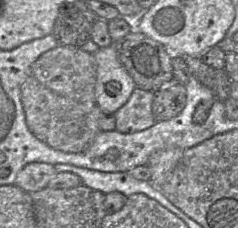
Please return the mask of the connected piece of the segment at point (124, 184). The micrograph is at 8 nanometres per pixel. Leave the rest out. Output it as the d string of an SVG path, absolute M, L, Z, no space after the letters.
M56 164L54 166L57 173L73 173L81 178L82 185L105 195L111 192L120 192L126 197L133 194L144 194L155 200L157 188L148 181L135 179L128 172L101 172L70 164Z

